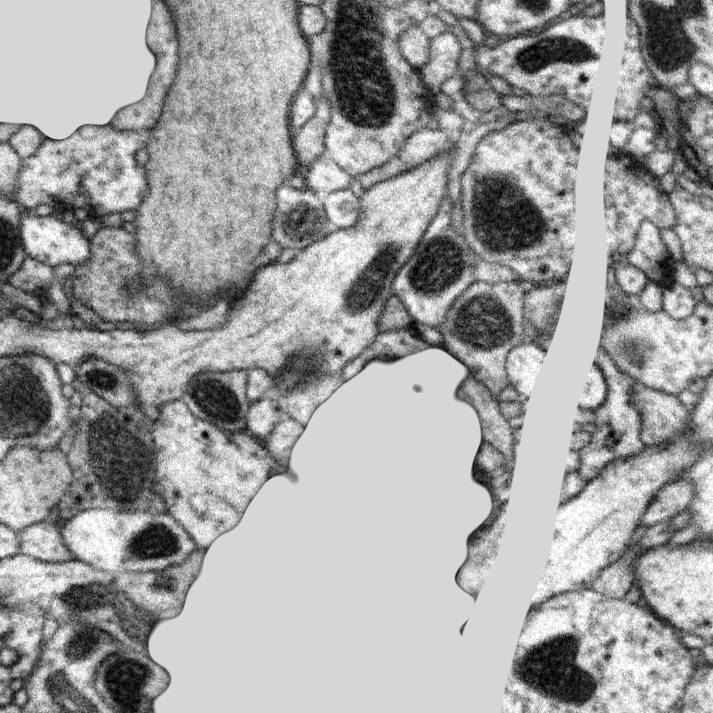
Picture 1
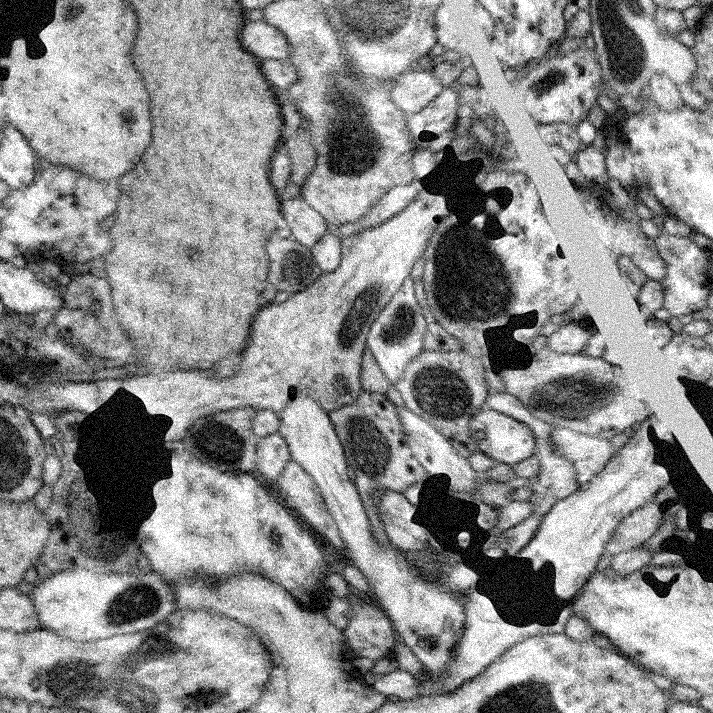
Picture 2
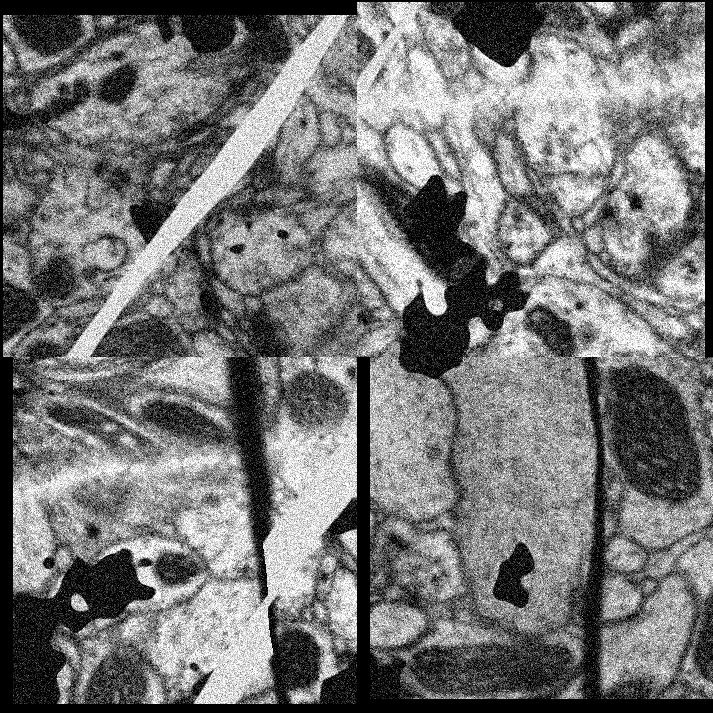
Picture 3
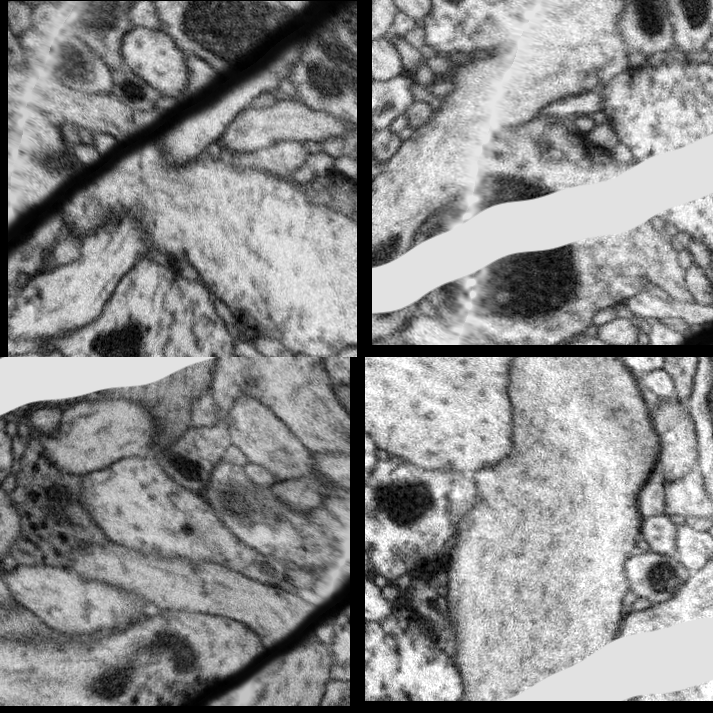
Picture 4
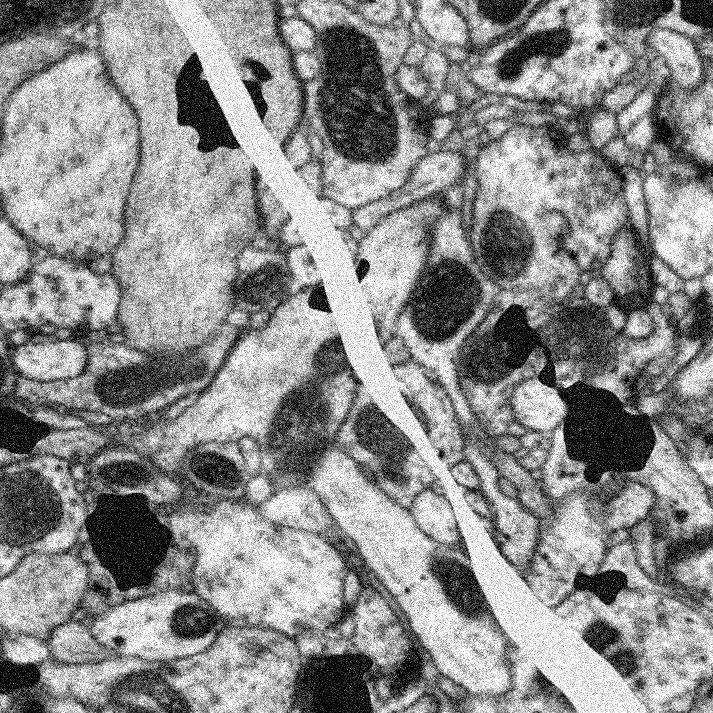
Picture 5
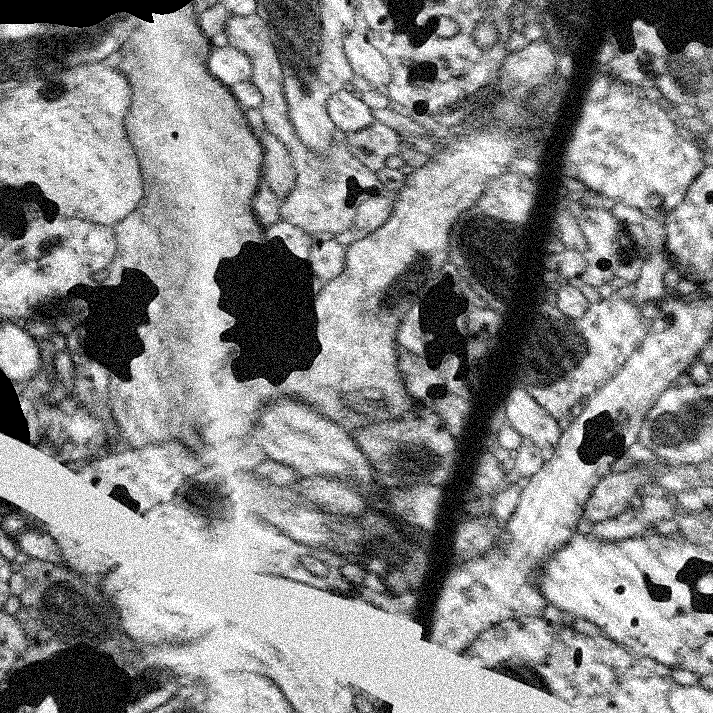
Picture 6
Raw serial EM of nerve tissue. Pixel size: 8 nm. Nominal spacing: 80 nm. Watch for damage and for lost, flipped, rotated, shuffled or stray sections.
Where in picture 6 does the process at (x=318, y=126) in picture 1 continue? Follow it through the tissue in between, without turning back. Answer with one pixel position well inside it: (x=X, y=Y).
(x=281, y=176)

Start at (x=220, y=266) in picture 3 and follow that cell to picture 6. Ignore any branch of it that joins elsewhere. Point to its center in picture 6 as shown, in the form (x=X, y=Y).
(x=610, y=245)

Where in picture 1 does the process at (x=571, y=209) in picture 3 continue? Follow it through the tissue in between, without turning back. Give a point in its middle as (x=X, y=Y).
(x=676, y=497)

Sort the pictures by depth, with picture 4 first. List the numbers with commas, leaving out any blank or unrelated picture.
4, 6, 2, 1, 5, 3

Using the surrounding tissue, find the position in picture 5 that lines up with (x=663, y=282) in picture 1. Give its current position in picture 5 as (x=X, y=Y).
(x=634, y=297)

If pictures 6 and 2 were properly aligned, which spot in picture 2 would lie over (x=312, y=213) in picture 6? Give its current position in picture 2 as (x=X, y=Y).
(x=326, y=194)

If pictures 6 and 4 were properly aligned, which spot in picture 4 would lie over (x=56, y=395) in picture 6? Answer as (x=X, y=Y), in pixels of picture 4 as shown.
(x=411, y=648)

